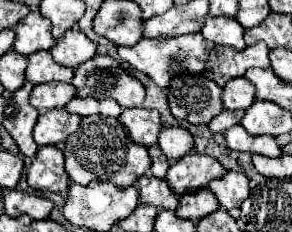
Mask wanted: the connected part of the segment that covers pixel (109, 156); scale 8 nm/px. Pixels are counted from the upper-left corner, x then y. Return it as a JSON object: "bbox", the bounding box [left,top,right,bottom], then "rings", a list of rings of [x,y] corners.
{"bbox":[64,114,152,188],"rings":[[[100,114],[84,116],[80,122],[80,130],[76,130],[76,134],[70,134],[64,144],[66,174],[76,184],[112,182],[118,188],[128,188],[152,166],[148,150],[132,142],[126,128],[116,118],[106,118]]]}

